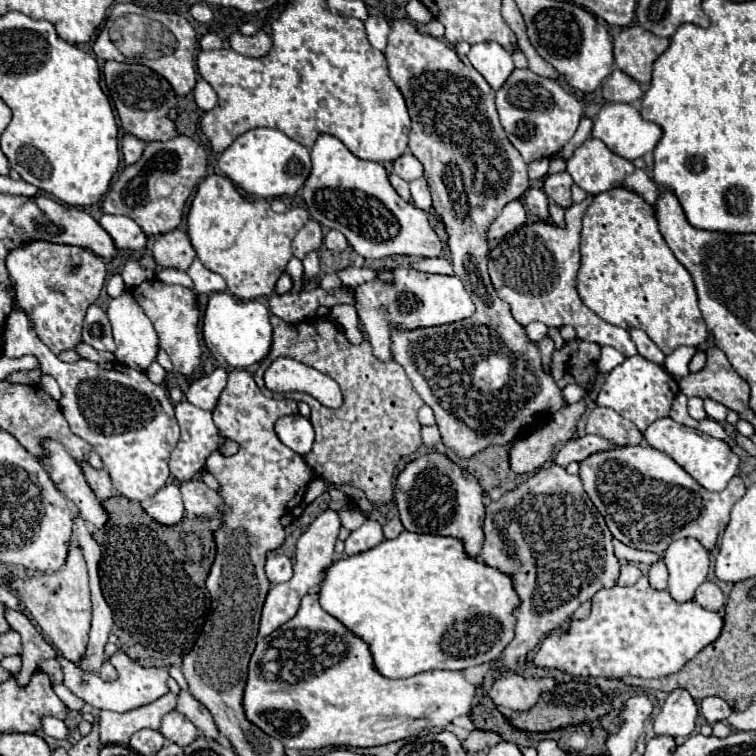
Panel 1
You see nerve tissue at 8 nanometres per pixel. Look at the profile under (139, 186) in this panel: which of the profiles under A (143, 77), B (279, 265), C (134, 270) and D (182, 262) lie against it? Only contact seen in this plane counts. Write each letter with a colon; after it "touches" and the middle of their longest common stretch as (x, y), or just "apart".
A: touches (164, 140)
B: touches (191, 197)
C: apart
D: touches (169, 230)

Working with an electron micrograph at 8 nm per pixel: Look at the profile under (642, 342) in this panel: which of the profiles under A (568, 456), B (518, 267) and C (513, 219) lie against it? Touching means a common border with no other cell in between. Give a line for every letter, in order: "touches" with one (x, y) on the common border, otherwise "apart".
A: apart
B: touches (633, 341)
C: apart

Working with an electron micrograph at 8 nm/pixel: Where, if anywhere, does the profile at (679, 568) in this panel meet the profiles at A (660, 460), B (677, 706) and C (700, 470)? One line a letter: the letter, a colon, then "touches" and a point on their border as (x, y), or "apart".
A: touches (686, 538)
B: apart
C: apart

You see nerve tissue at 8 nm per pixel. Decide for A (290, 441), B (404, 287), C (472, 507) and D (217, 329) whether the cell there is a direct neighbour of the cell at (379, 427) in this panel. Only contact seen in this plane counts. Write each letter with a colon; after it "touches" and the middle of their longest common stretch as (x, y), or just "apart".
A: touches (314, 436)
B: touches (373, 353)
C: touches (393, 493)
D: touches (272, 341)

